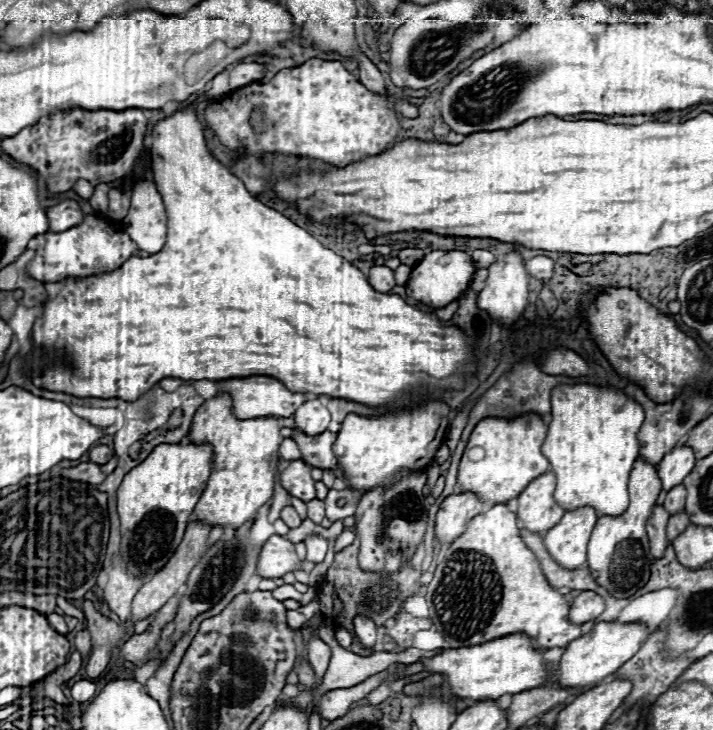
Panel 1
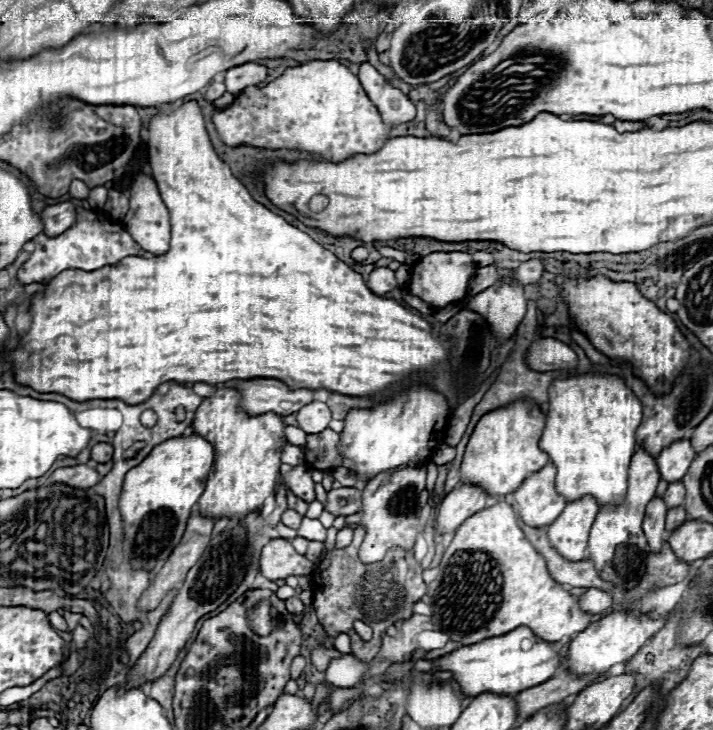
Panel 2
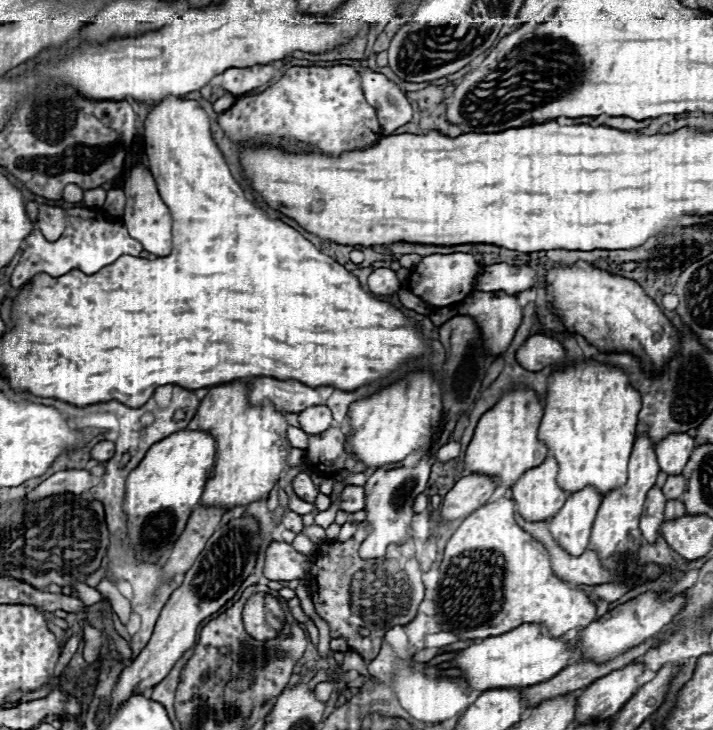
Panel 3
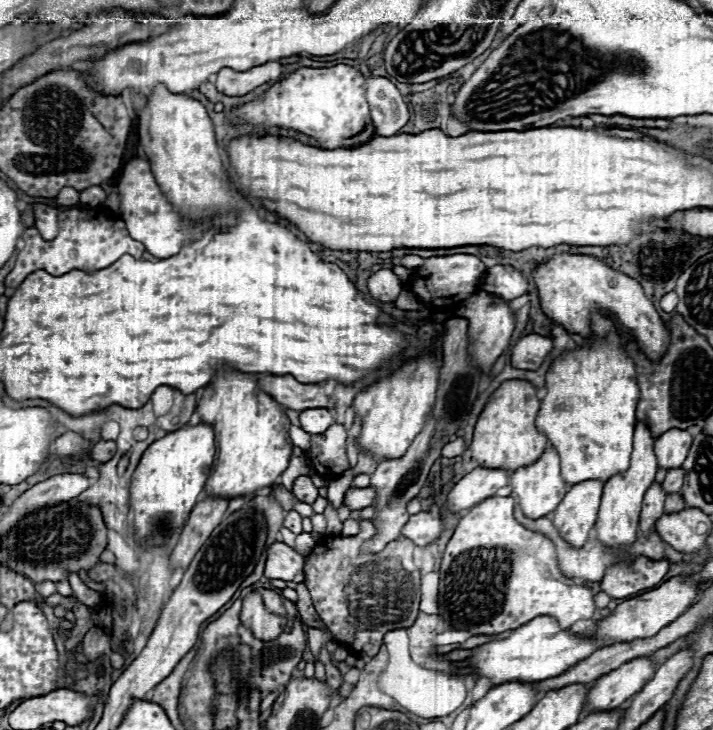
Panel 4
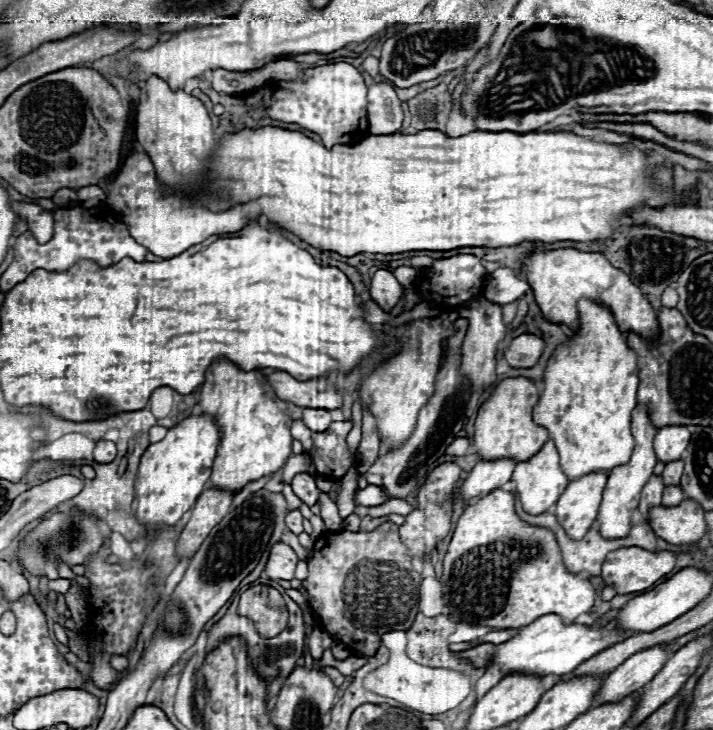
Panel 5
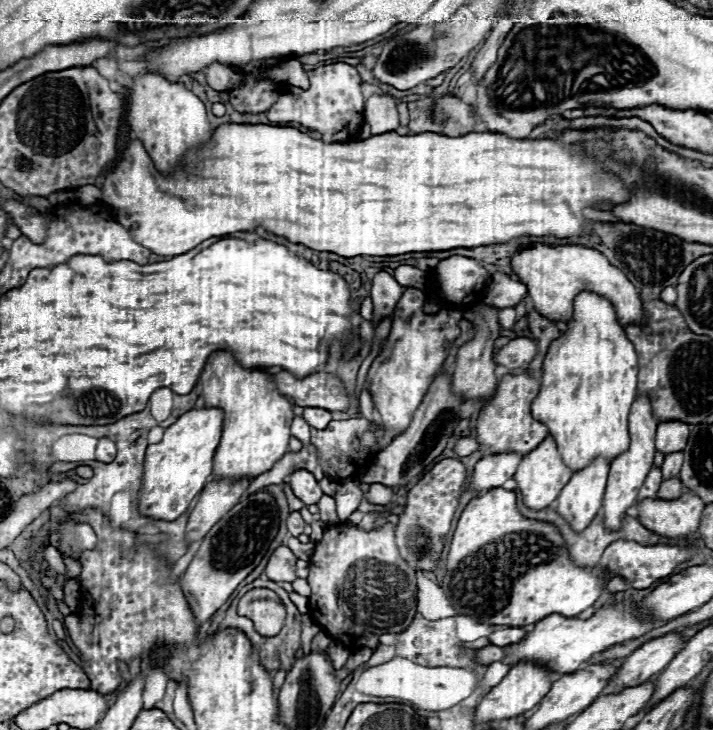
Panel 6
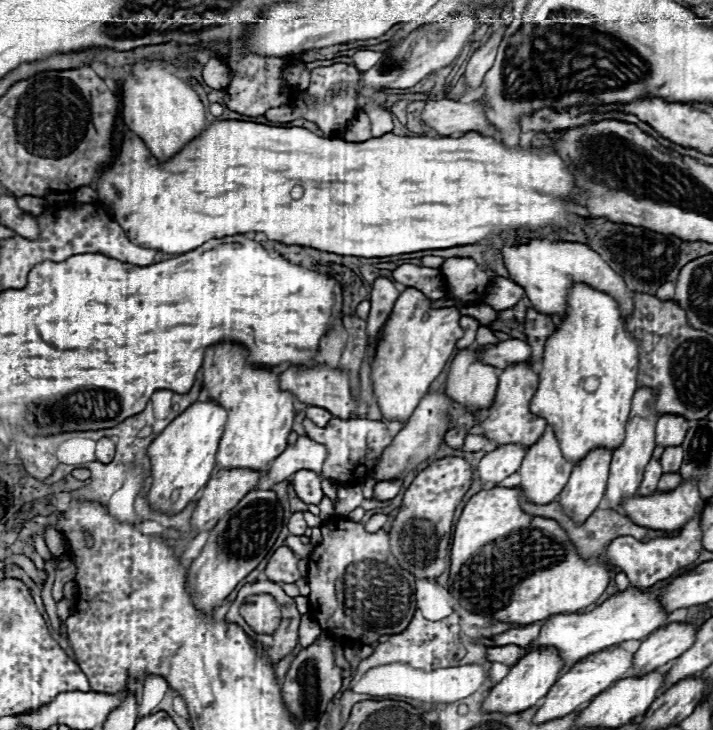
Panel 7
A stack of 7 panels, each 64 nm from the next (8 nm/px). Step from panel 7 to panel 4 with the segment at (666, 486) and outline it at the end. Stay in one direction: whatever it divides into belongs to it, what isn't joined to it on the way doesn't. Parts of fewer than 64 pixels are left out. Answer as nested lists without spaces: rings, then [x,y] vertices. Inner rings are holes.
[[[672,494],[672,496],[666,496],[666,506],[664,506],[666,514],[672,514],[672,512],[680,512],[684,510],[684,500],[680,494]]]

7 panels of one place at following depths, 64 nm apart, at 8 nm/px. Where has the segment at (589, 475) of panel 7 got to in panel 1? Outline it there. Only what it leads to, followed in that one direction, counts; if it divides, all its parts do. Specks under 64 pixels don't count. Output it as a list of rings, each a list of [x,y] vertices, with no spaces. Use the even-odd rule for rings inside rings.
[[[578,508],[576,512],[566,512],[562,520],[546,532],[544,546],[558,566],[576,570],[586,562],[586,544],[596,520],[598,516],[592,508]]]

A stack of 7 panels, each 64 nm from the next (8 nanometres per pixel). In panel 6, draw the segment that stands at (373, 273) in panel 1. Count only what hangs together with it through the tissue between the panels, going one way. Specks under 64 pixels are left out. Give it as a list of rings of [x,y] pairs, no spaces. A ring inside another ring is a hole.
[[[378,272],[372,280],[372,290],[370,290],[370,298],[374,302],[374,324],[378,324],[382,318],[390,316],[402,296],[404,288],[394,280],[394,276],[390,276],[388,272]]]

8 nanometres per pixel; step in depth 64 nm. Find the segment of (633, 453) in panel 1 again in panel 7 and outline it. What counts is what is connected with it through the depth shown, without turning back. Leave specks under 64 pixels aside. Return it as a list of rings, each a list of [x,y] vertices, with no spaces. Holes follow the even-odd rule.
[[[576,284],[568,294],[568,312],[562,318],[562,326],[548,338],[544,348],[544,362],[540,372],[540,386],[530,402],[530,410],[544,418],[556,432],[564,458],[572,464],[582,462],[594,448],[616,450],[626,438],[626,420],[630,414],[632,396],[636,392],[638,374],[638,346],[636,340],[624,328],[616,300],[596,292],[586,284]]]

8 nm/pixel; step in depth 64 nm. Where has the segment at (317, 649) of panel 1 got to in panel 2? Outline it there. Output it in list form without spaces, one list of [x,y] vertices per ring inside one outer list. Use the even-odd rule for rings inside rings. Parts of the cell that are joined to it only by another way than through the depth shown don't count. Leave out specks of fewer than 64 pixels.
[[[324,647],[323,650],[312,651],[311,661],[319,672],[325,672],[328,668],[328,663],[332,658],[336,658],[336,656],[340,656],[340,652],[334,648],[329,649],[327,647]]]

